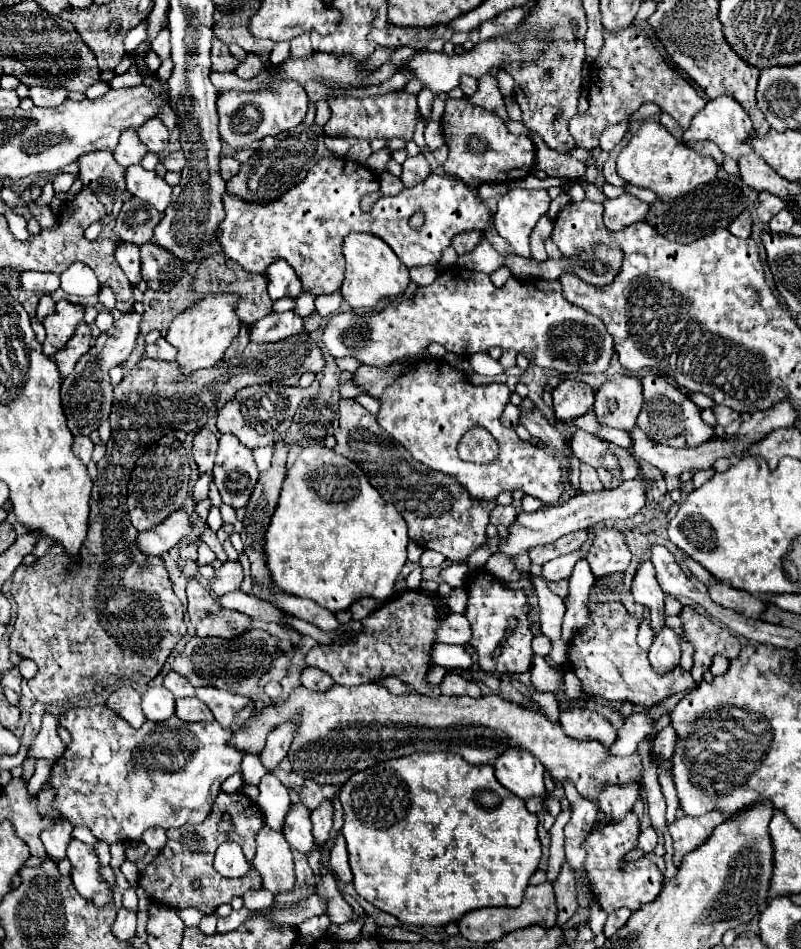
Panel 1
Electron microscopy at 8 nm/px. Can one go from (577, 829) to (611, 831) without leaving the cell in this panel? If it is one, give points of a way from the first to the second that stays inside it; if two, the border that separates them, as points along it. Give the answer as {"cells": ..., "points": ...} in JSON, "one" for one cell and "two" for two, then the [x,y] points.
{"cells":"two","points":[[594,900],[589,892],[585,878],[585,869],[583,868],[586,856],[583,842],[587,838],[587,834],[596,827]]}

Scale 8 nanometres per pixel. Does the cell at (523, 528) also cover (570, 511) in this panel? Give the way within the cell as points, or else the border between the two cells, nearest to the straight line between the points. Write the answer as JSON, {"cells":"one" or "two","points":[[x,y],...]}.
{"cells":"one","points":[[524,531],[541,535],[550,519]]}

